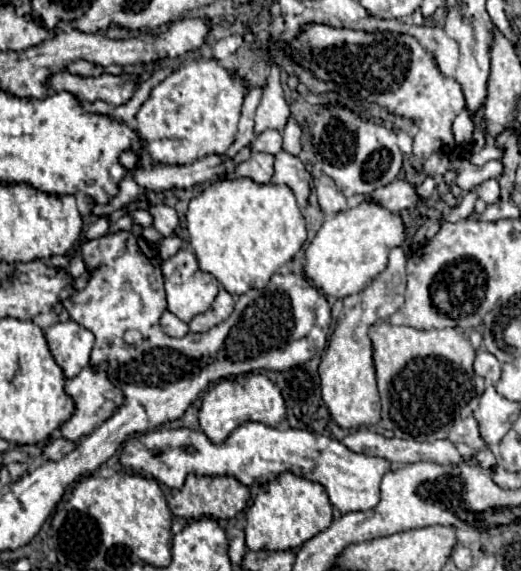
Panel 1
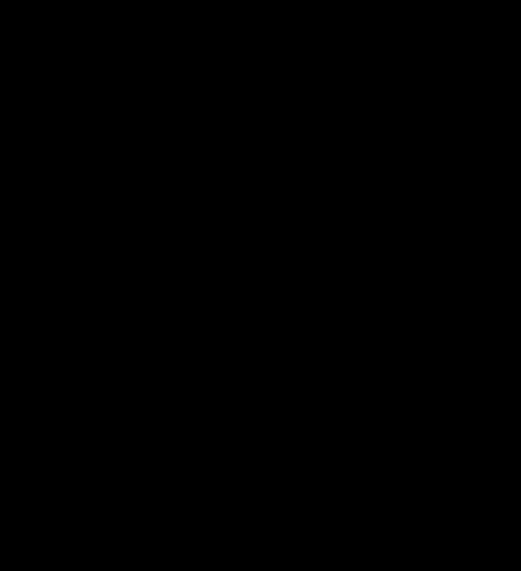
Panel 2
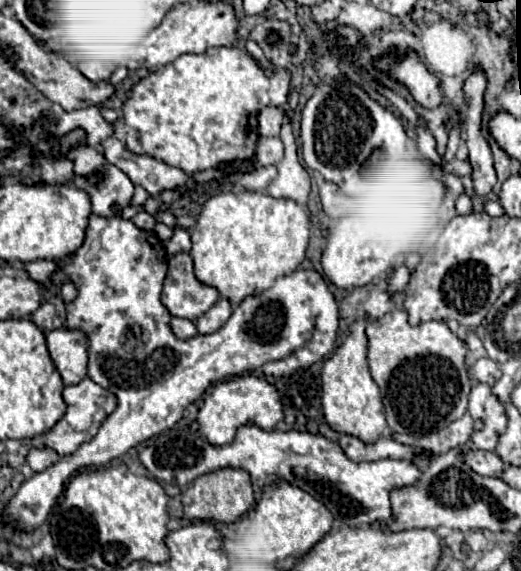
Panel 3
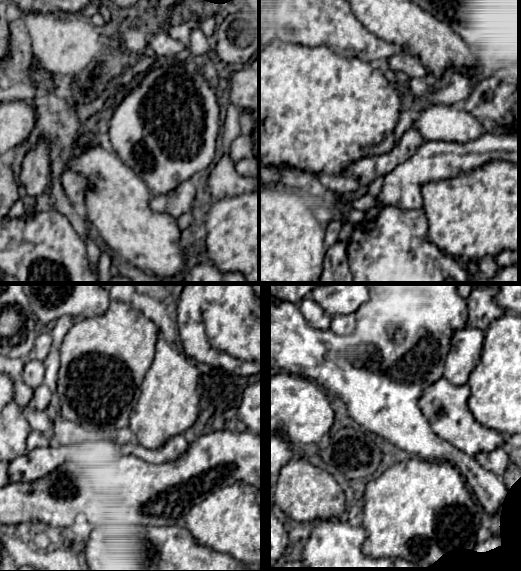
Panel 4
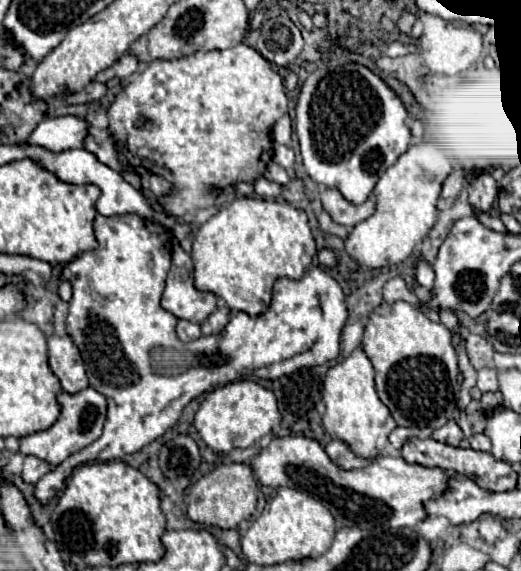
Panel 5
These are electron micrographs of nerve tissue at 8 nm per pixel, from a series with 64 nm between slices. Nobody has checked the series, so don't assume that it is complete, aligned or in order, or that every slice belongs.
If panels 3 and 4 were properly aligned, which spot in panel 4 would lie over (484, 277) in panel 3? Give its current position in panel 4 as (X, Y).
(32, 272)

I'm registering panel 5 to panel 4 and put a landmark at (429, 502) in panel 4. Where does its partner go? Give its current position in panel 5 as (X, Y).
(101, 506)

